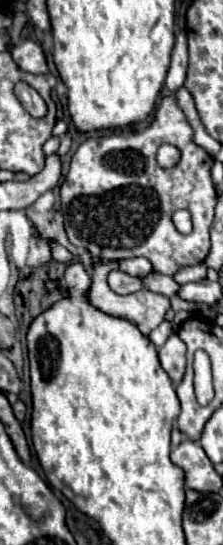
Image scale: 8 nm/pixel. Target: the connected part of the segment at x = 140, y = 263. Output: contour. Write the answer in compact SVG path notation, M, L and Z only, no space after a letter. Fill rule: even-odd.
M144 257L127 259L127 261L123 259L123 261L119 263L119 269L125 271L125 273L129 273L129 275L133 275L133 277L145 277L147 273L153 271L151 263Z

